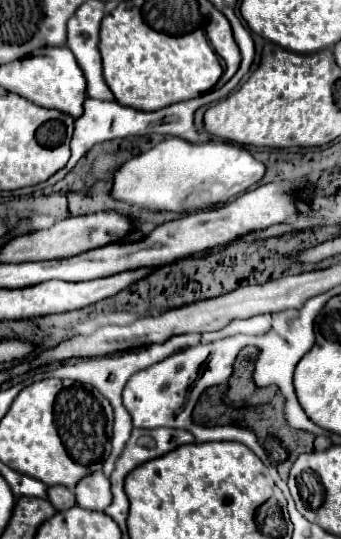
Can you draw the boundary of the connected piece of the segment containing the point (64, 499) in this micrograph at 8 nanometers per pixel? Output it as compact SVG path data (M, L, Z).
M62 485L48 487L48 501L54 505L56 511L66 511L66 509L76 505L74 491L68 489L68 487L62 487Z

